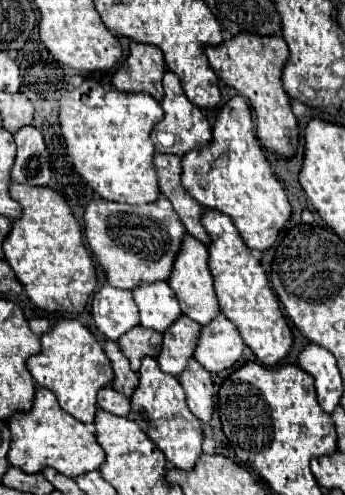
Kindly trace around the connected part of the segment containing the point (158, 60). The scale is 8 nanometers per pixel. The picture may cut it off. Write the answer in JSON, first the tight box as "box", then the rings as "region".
{"box":[112,42,166,100],"region":[[[130,42],[130,54],[122,68],[112,76],[112,84],[122,92],[146,92],[162,100],[162,74],[166,70],[160,48],[140,42]]]}

